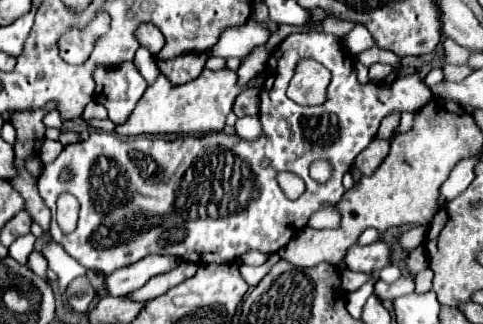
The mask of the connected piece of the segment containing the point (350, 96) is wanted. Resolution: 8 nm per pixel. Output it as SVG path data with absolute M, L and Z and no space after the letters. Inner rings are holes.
M307 31L307 33L293 33L289 35L269 57L265 67L267 77L261 87L261 135L255 141L245 141L237 135L225 133L209 133L203 137L177 137L175 141L165 139L147 139L137 137L133 141L121 141L113 133L93 131L89 139L81 143L73 143L63 147L61 155L43 167L37 187L39 195L49 207L53 221L50 222L49 232L53 241L59 243L73 259L77 259L83 267L95 269L103 275L111 275L113 271L127 267L149 253L159 255L175 255L189 263L229 263L239 259L243 253L257 249L261 253L277 253L281 247L289 243L289 239L305 227L309 217L317 213L325 203L337 203L345 187L341 179L345 171L351 169L353 159L373 141L379 123L383 117L391 113L405 113L417 111L431 99L431 91L421 81L417 73L397 77L393 83L367 83L361 85L357 81L357 73L351 61L349 51L343 47L339 37L325 31ZM309 57L323 63L333 79L329 85L327 101L319 107L301 107L287 99L285 89L289 79L293 77L293 69L299 59ZM263 159L269 159L269 165L263 167ZM325 159L331 163L331 179L319 183L309 177L309 167L313 161ZM281 171L291 171L299 175L307 189L305 193L291 201L285 197L277 183L277 175ZM63 173L69 173L69 179L61 179ZM191 187L205 187L207 191L201 193L203 199L191 199ZM61 193L71 193L77 197L79 209L79 223L73 233L61 233L56 221L56 201Z

